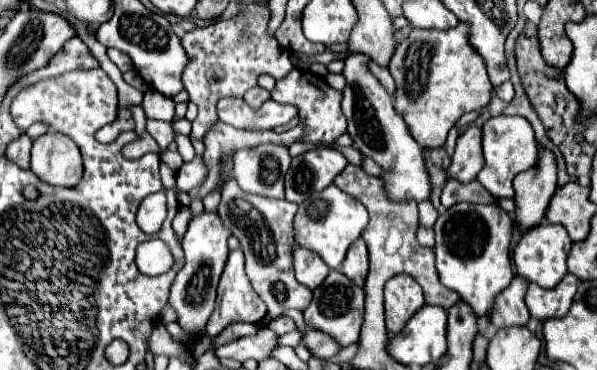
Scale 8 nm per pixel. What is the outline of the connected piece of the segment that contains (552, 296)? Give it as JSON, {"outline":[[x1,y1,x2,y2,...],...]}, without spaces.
{"outline":[[570,272,552,290,544,290,538,284,530,282,528,292,526,292,526,306,530,310,530,316,540,318,540,320,564,318,570,310,578,284,580,280]]}

